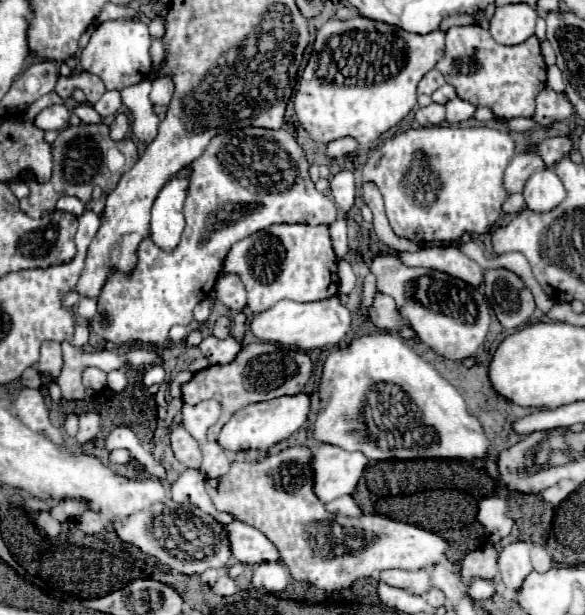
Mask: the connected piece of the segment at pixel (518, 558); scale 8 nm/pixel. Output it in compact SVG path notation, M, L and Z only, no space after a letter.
M518 540L500 552L498 568L500 568L502 582L510 592L518 592L526 576L532 572L530 550L532 550L532 544Z

